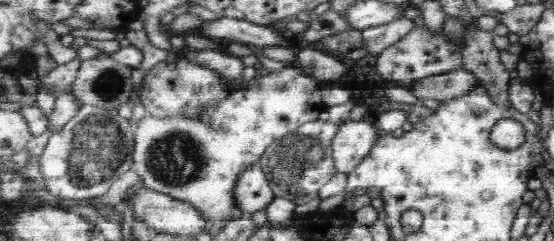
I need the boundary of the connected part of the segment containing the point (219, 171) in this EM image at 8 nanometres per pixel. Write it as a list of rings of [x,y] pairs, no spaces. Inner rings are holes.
[[[283,66],[279,72],[273,72],[265,83],[255,79],[243,89],[233,91],[213,111],[215,114],[209,130],[201,130],[199,119],[191,116],[155,117],[146,114],[137,123],[137,132],[134,132],[133,164],[137,164],[137,173],[143,178],[147,189],[171,196],[180,203],[191,204],[199,215],[203,215],[205,222],[238,219],[233,216],[233,210],[229,210],[235,206],[233,188],[238,174],[250,164],[257,163],[266,148],[271,148],[271,142],[297,132],[299,126],[319,120],[319,114],[325,107],[321,85],[298,67]]]

